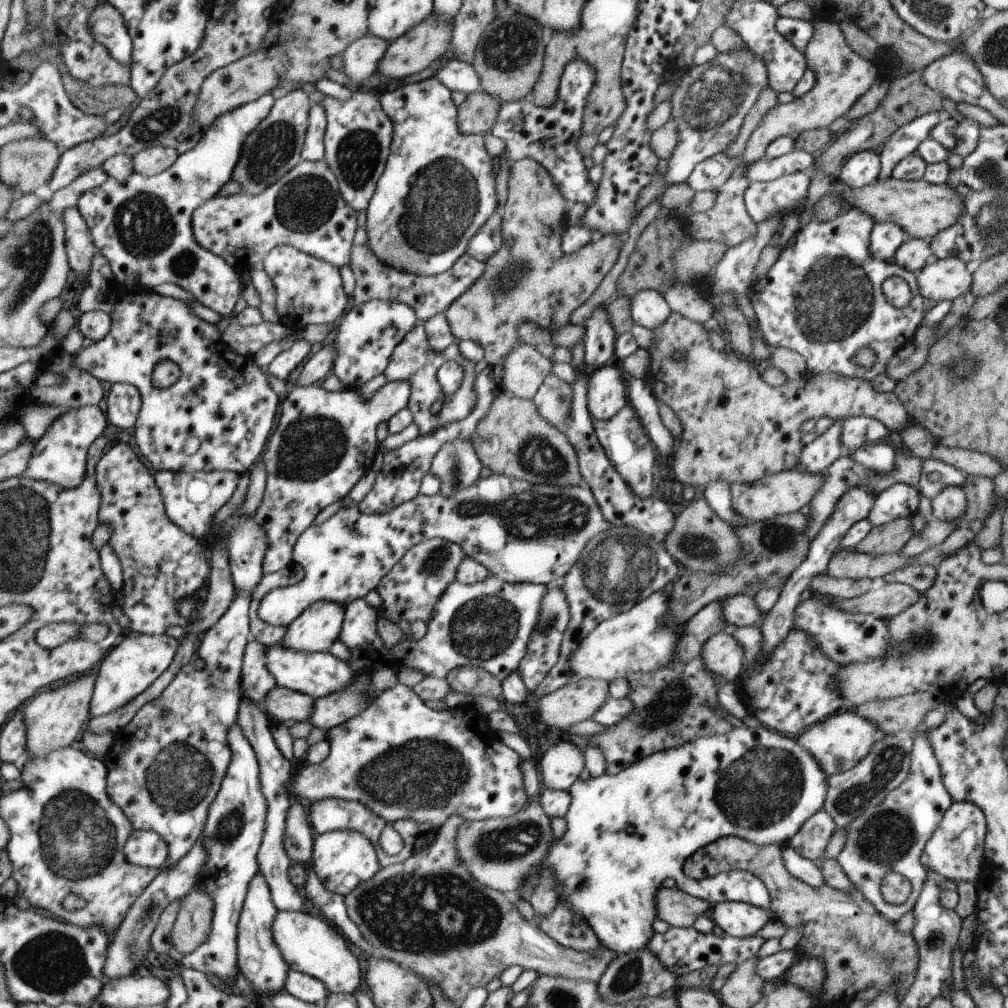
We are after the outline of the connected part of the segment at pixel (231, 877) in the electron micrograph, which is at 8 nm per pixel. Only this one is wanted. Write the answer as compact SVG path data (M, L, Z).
M238 723L229 732L231 745L231 766L223 779L221 790L211 804L210 818L202 836L205 836L205 850L209 860L205 863L194 888L207 892L213 898L214 924L207 942L181 960L184 968L215 974L227 984L233 984L239 974L238 964L238 922L243 912L251 882L260 873L258 854L265 836L267 820L267 798L263 794L258 756Z

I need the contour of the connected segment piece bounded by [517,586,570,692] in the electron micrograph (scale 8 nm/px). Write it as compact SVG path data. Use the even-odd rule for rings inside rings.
M545 588L545 594L539 602L539 616L535 622L533 632L527 638L527 652L519 660L517 666L518 675L521 677L528 692L534 692L537 684L541 683L546 675L553 670L555 663L561 658L562 639L565 638L567 623L570 622L570 605L567 604L567 596L561 592L561 588Z

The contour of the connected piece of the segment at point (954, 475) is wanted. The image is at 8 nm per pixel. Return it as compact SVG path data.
M921 459L921 472L917 484L918 492L930 502L947 486L959 486L963 489L965 473L940 460Z

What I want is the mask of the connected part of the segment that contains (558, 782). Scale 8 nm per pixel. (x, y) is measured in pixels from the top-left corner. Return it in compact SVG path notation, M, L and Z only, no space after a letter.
M559 741L548 748L537 762L537 777L542 788L569 790L584 767L579 744Z

